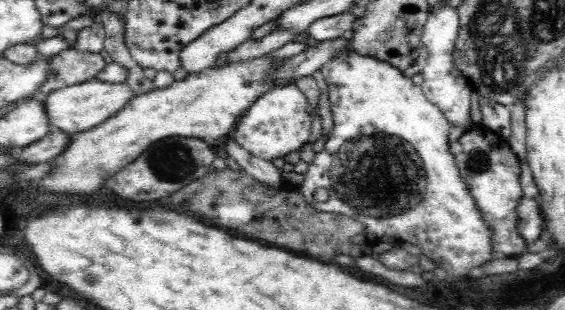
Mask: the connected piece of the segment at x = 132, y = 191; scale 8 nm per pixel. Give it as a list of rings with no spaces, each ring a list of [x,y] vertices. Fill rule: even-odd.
[[[172,136],[147,147],[138,159],[118,171],[117,175],[111,176],[106,181],[106,185],[111,187],[111,191],[117,193],[119,197],[131,199],[137,203],[167,197],[208,175],[213,169],[211,163],[215,157],[217,157],[215,150],[202,140]]]

